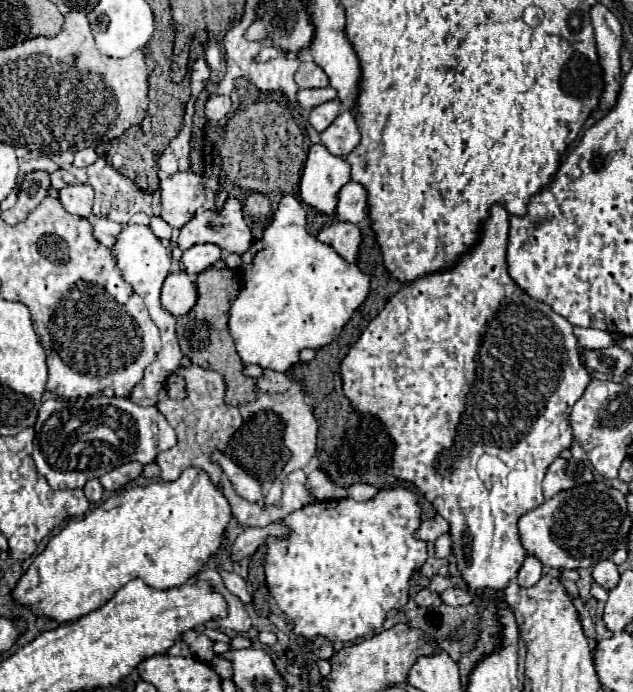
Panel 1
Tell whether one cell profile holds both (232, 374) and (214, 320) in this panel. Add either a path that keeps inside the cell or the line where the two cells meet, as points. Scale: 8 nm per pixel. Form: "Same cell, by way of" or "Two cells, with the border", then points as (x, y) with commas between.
Same cell, by way of (216, 347)

